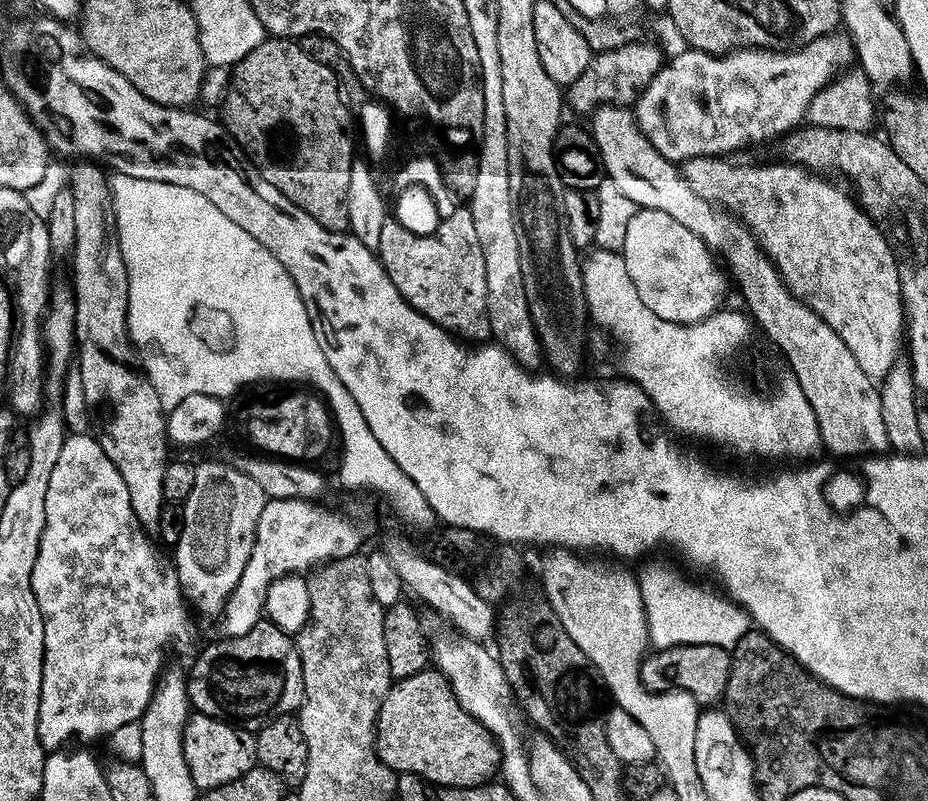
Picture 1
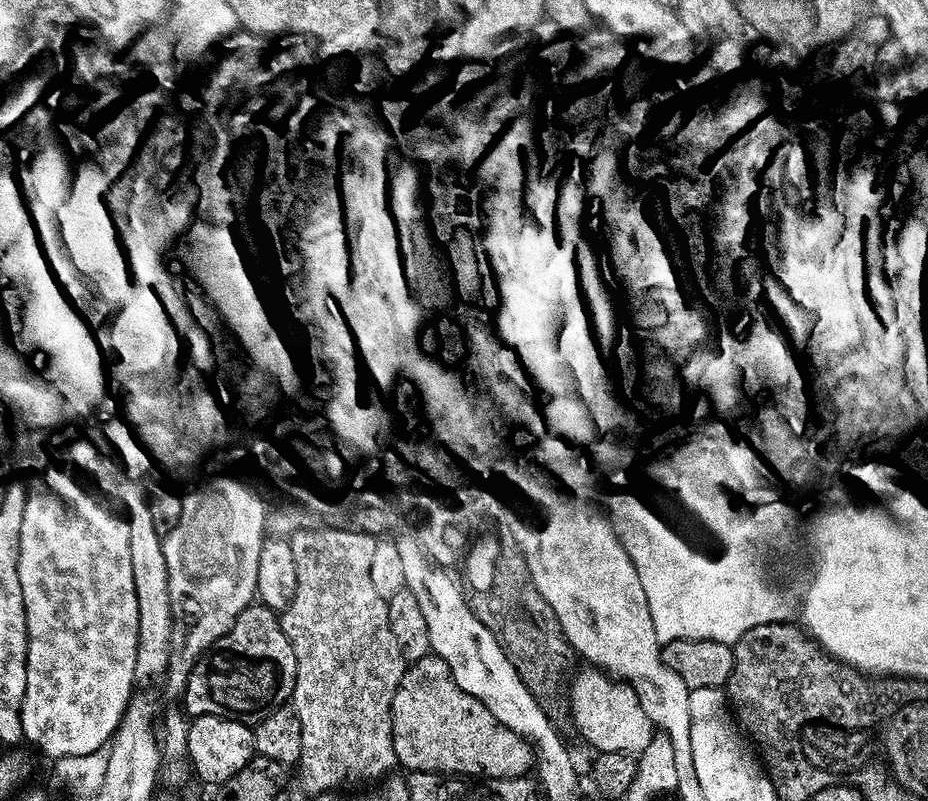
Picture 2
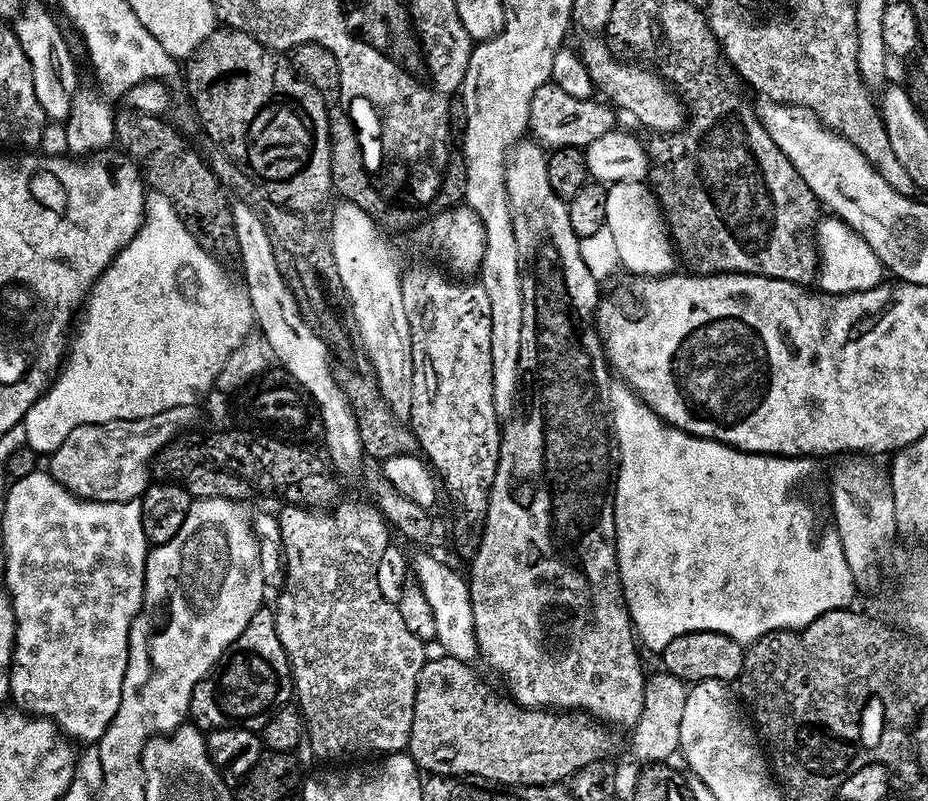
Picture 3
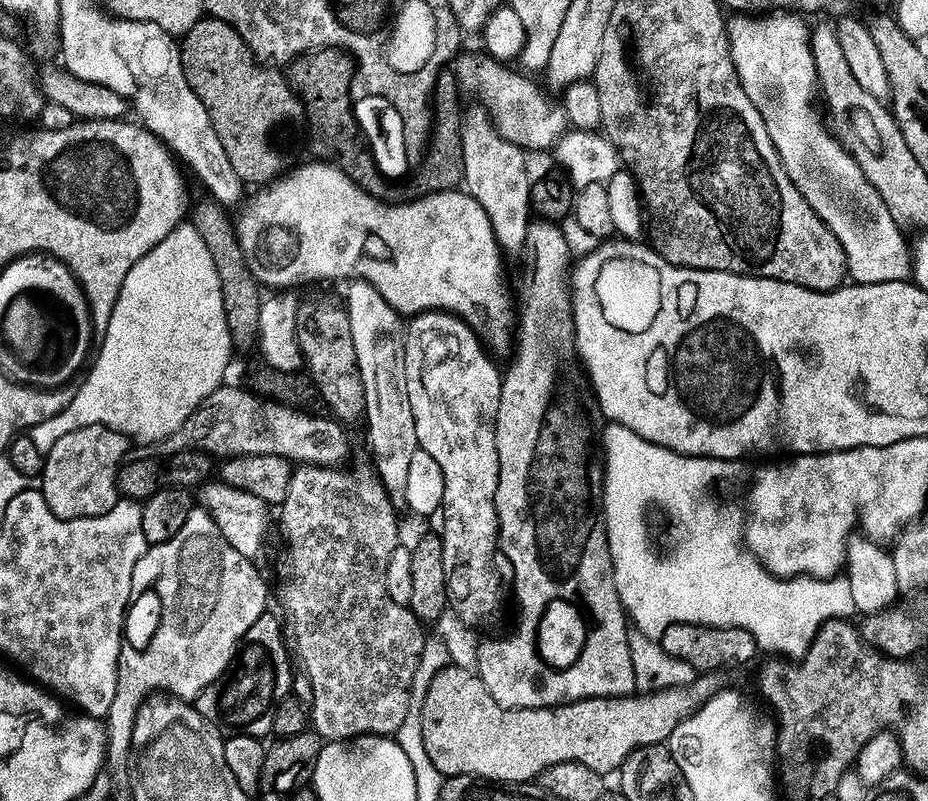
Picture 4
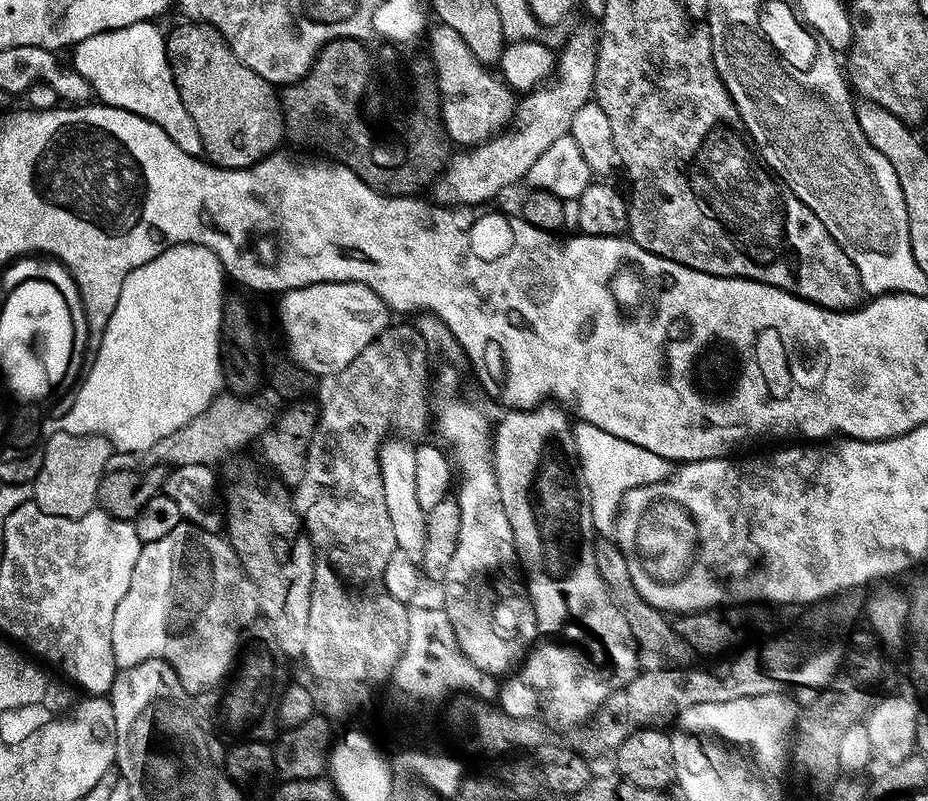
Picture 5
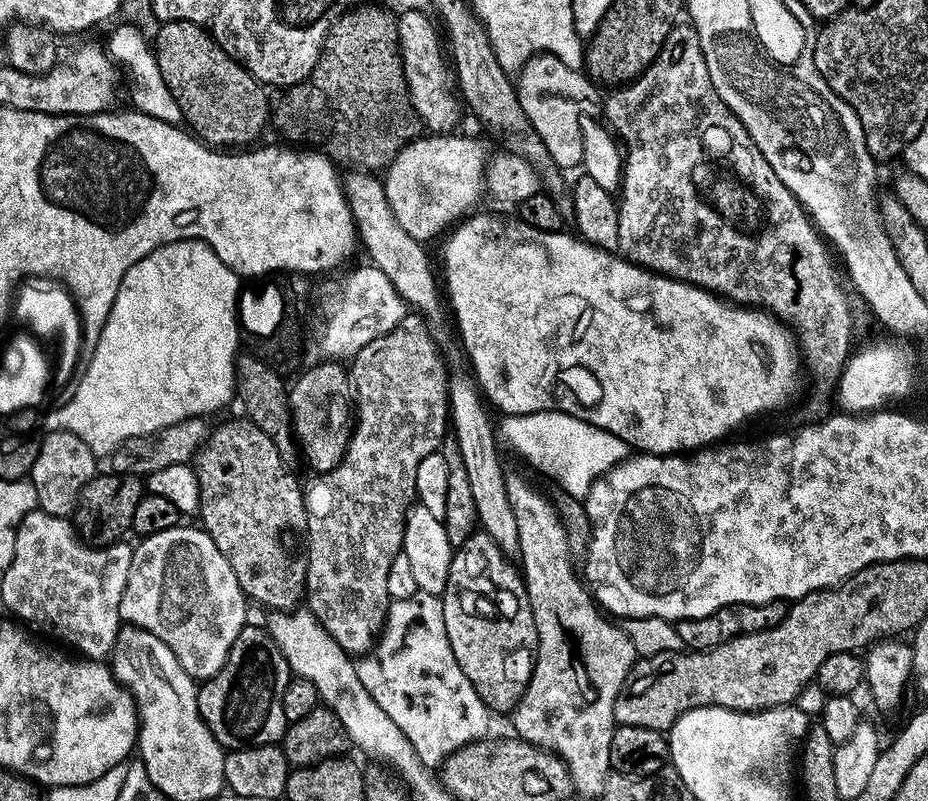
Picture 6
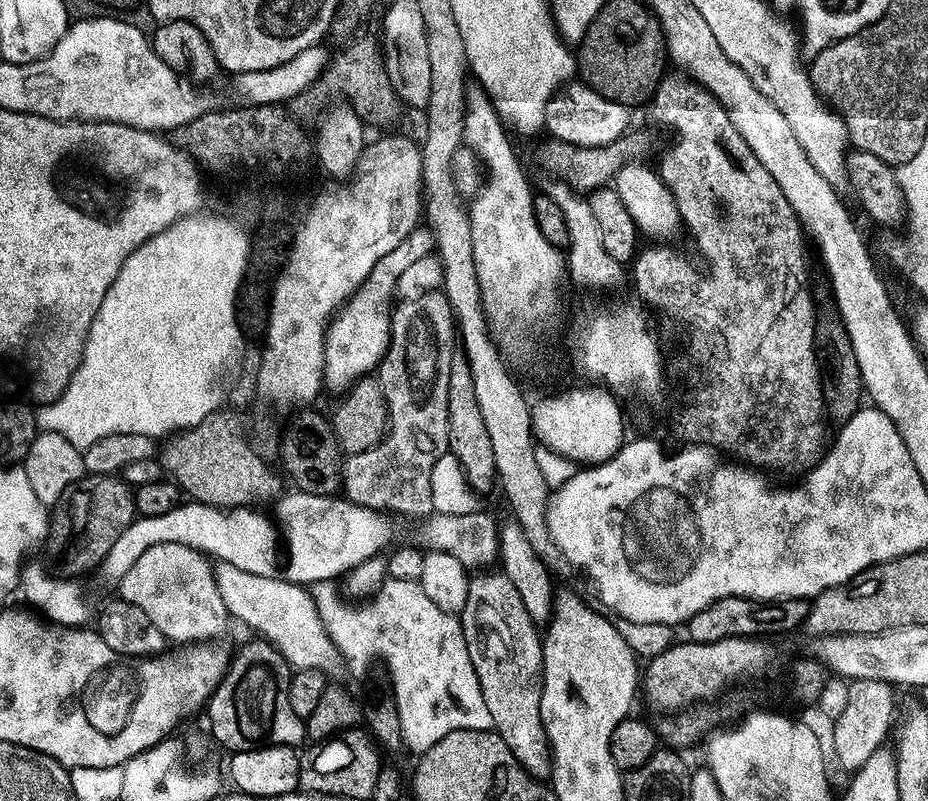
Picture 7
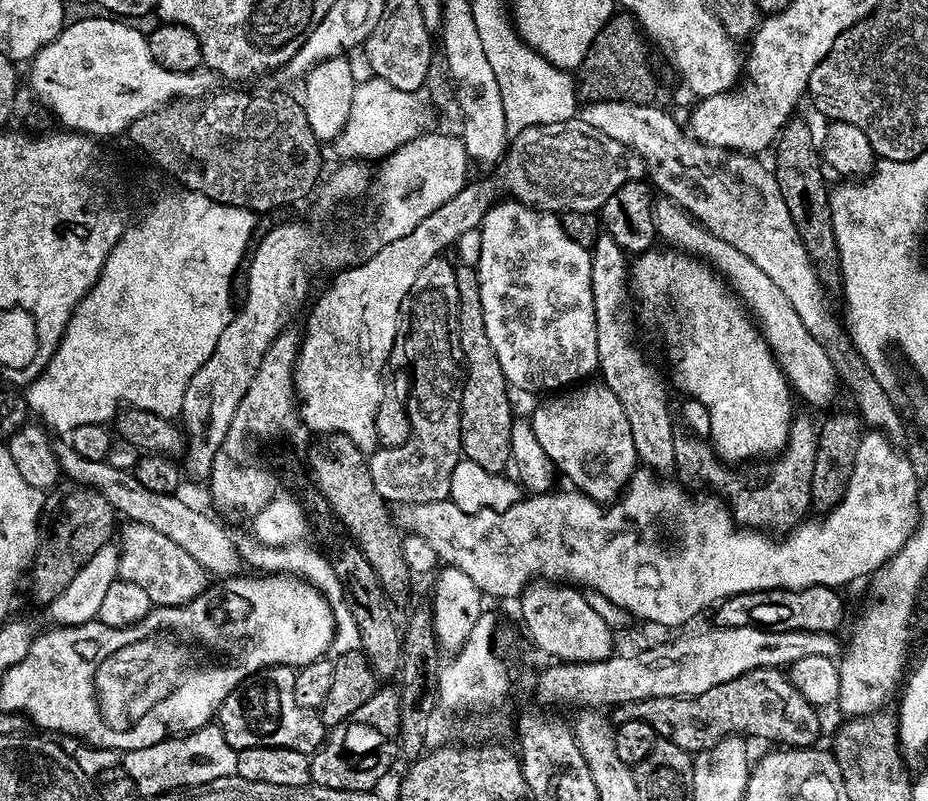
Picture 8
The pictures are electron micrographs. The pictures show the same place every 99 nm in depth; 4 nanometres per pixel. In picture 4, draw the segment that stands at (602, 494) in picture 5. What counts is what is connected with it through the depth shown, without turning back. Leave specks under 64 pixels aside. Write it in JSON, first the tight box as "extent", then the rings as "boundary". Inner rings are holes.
{"extent":[602,423,857,658],"boundary":[[[609,423],[608,429],[602,432],[602,448],[604,444],[604,464],[602,460],[602,483],[604,486],[604,510],[602,519],[606,526],[606,538],[608,539],[608,549],[612,559],[612,569],[614,570],[614,582],[620,595],[620,601],[624,611],[635,629],[642,634],[658,638],[666,630],[666,626],[677,624],[678,622],[690,622],[691,624],[709,624],[710,626],[734,626],[746,630],[756,640],[757,649],[768,651],[768,654],[783,654],[788,658],[801,658],[807,654],[808,647],[811,646],[812,639],[815,638],[816,631],[828,619],[847,620],[857,615],[854,606],[854,597],[850,594],[850,582],[843,575],[837,574],[827,578],[819,576],[774,576],[759,560],[754,553],[749,552],[744,545],[744,525],[746,523],[746,512],[743,507],[736,504],[719,504],[716,500],[707,500],[708,491],[712,484],[719,480],[724,480],[731,474],[734,468],[733,461],[711,460],[709,456],[687,456],[681,452],[675,452],[669,448],[658,446],[621,424]],[[653,504],[656,508],[661,508],[668,515],[668,520],[672,523],[672,545],[668,548],[668,557],[663,560],[658,549],[652,545],[650,537],[644,533],[644,508]]]}

